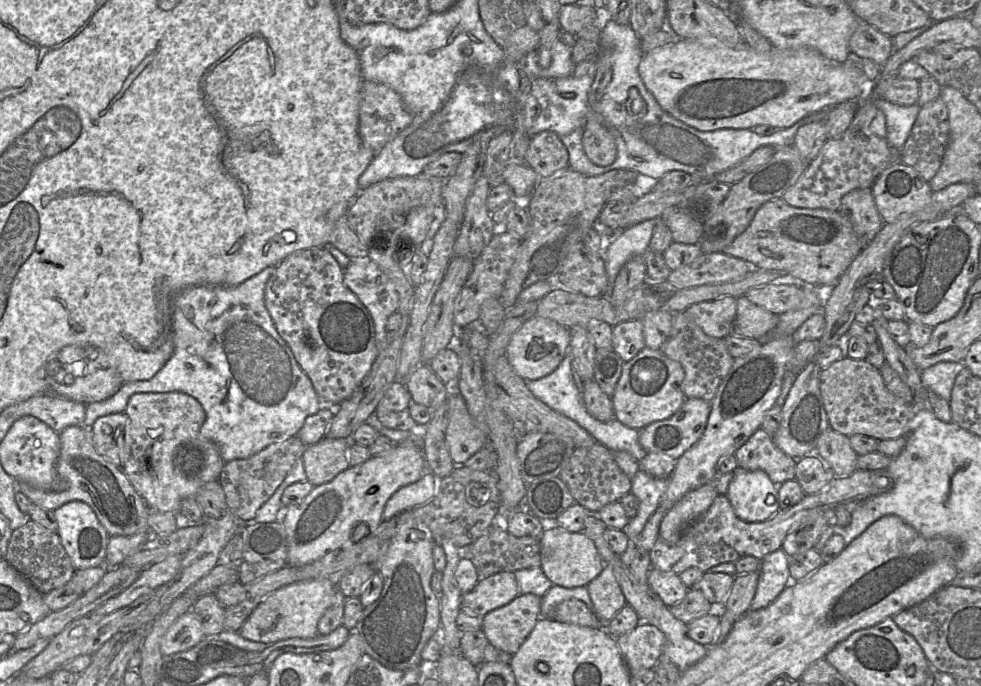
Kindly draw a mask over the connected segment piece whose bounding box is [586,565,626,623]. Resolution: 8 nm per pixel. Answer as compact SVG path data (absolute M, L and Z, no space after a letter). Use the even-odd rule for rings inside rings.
M605 565L602 572L586 587L593 612L603 623L608 623L626 605L625 596L609 565Z

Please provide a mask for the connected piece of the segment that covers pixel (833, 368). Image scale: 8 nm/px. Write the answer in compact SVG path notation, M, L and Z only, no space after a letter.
M845 356L832 363L828 368L820 372L819 387L830 427L848 437L855 434L863 434L882 441L906 436L909 432L909 423L917 411L916 401L907 403L888 391L881 371L871 365L866 359L856 360Z

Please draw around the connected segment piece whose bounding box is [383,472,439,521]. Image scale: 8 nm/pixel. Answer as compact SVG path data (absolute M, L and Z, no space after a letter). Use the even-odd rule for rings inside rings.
M428 472L419 481L400 488L387 501L383 511L383 520L390 520L404 511L428 503L436 495L438 483L439 479Z

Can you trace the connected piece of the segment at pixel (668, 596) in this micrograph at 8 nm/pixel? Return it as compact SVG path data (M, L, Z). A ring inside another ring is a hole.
M654 567L649 571L648 584L652 592L668 607L682 601L689 590L678 574L663 572Z

